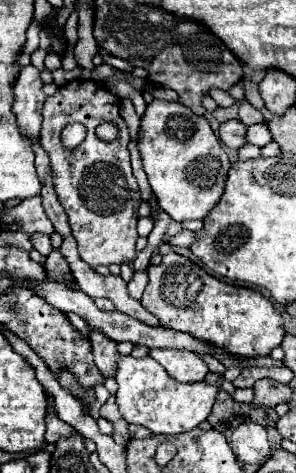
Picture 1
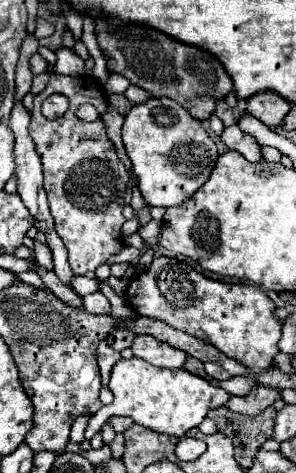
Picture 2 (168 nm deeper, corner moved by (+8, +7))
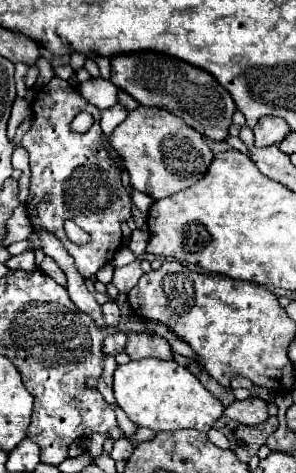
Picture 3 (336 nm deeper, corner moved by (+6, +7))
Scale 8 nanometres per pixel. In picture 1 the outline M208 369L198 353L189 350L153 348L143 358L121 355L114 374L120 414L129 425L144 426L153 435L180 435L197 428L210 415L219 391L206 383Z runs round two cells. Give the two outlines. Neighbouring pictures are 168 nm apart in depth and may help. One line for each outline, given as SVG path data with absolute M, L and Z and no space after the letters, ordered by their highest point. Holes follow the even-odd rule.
M153 348L148 355L153 360L157 360L169 376L182 383L194 383L205 381L208 372L208 366L198 353L189 350Z
M131 354L121 355L114 378L118 384L116 404L124 420L129 425L148 428L153 435L180 435L197 428L210 415L219 391L219 388L207 384L206 381L178 382L150 355L143 358L134 358Z

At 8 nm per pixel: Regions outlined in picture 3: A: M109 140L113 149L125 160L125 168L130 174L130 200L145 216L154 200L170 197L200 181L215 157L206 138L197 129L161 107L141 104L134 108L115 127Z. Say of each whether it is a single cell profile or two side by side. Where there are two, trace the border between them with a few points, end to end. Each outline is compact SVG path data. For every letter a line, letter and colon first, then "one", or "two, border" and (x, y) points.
A: two, border (131, 185), (147, 194), (153, 200)

